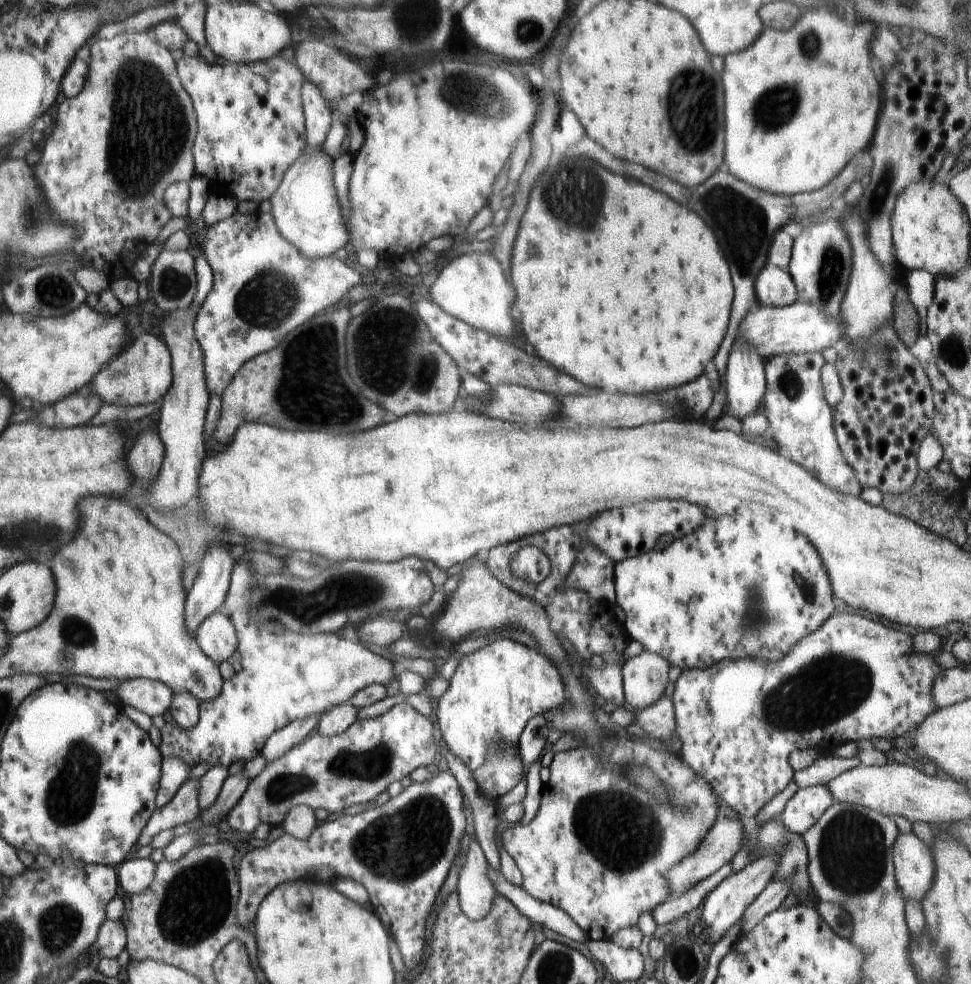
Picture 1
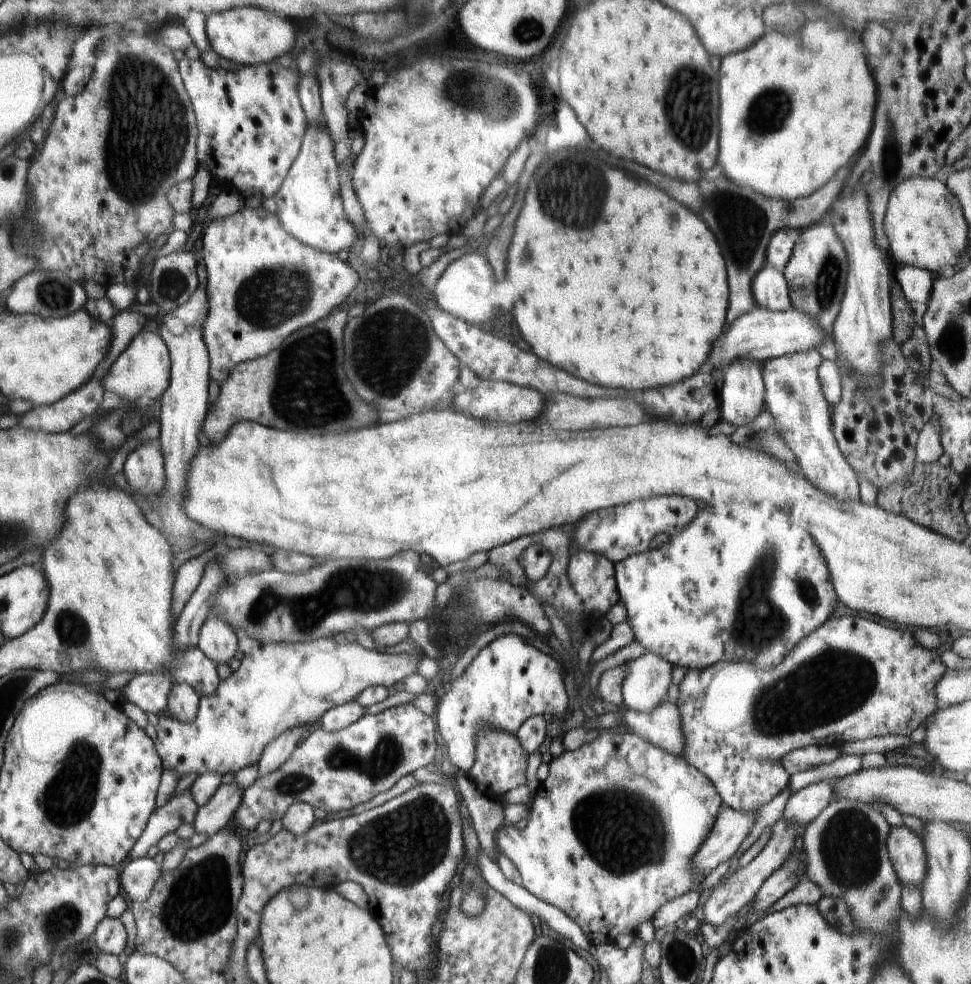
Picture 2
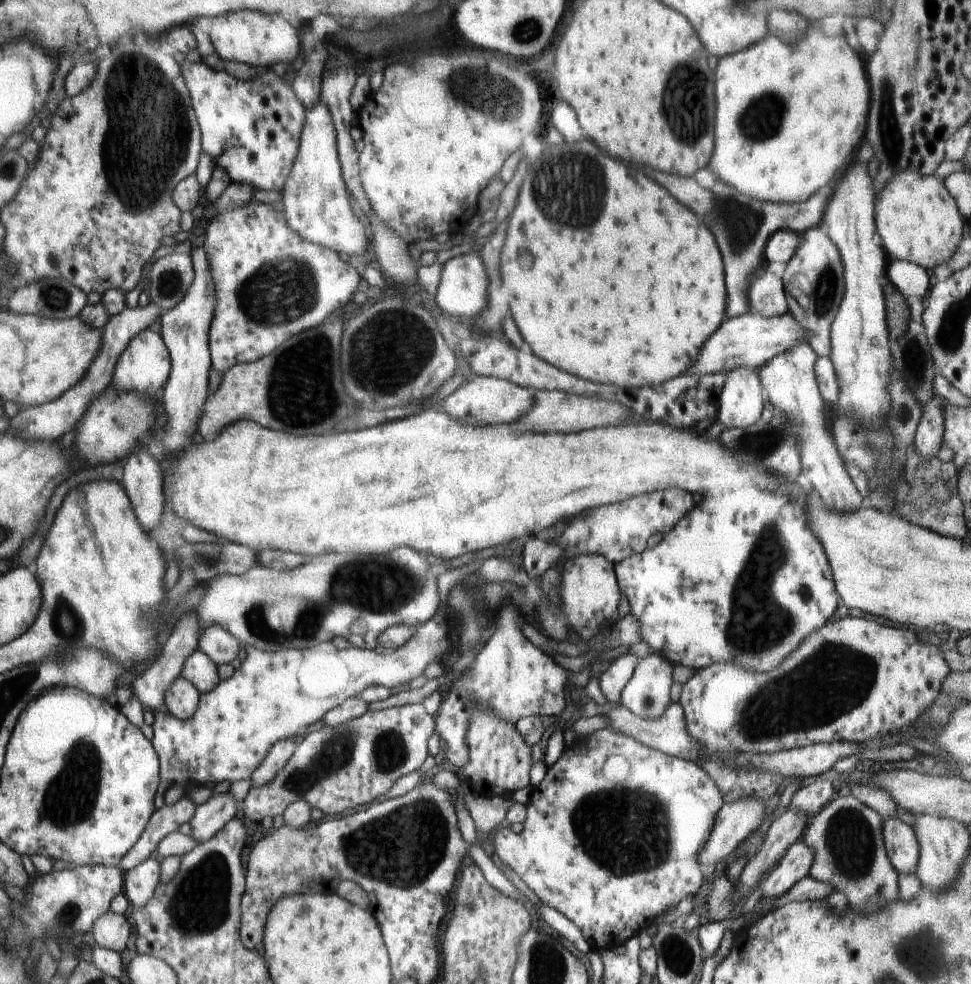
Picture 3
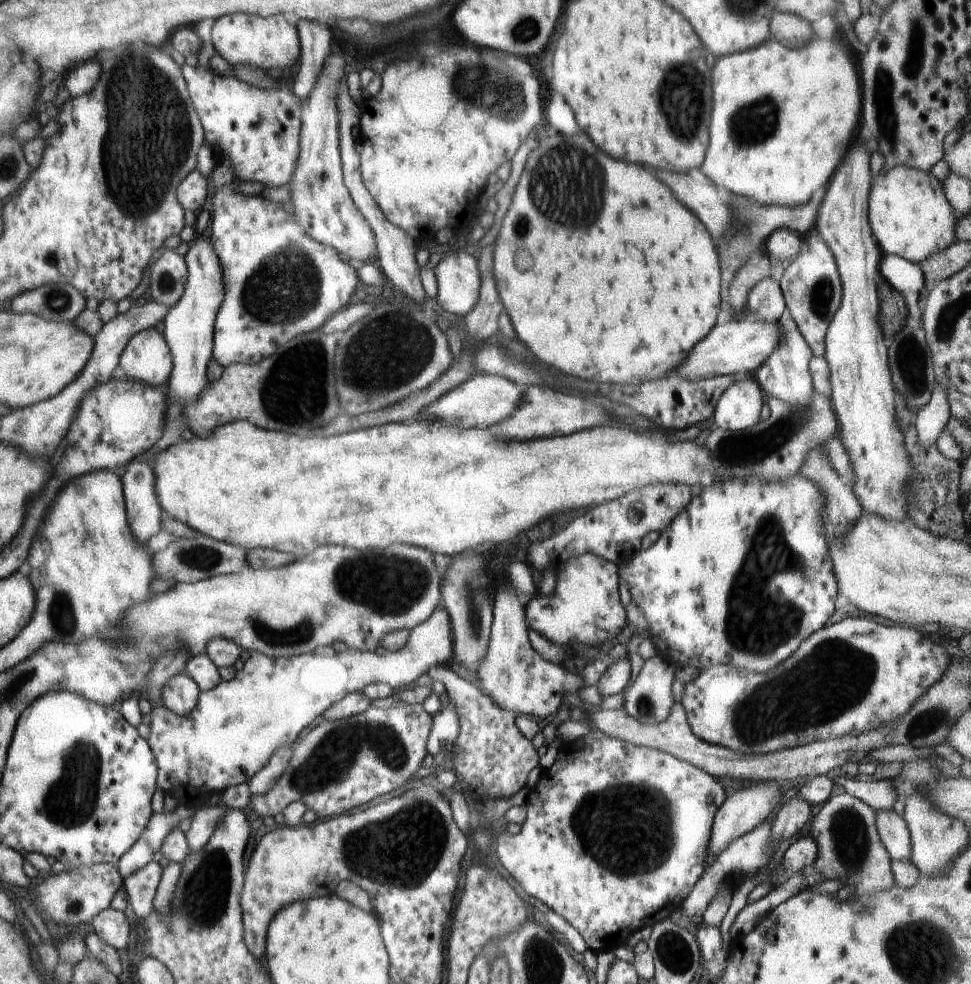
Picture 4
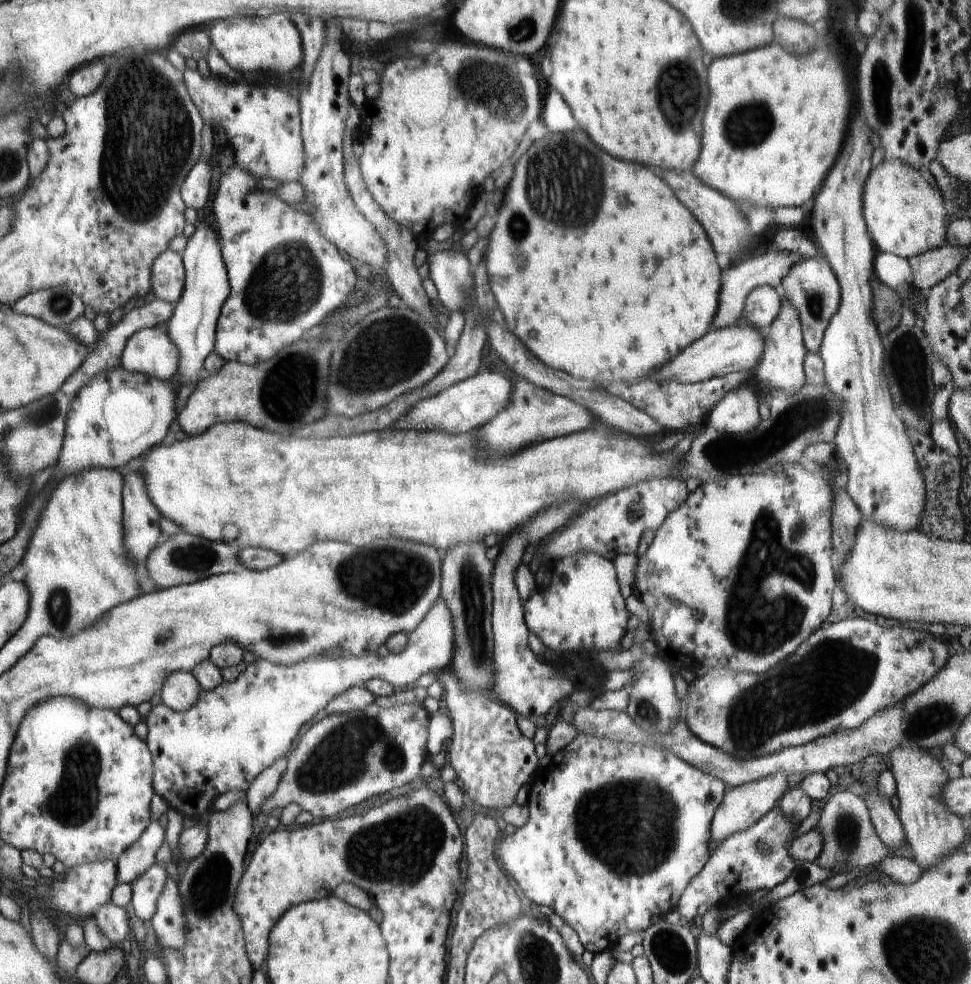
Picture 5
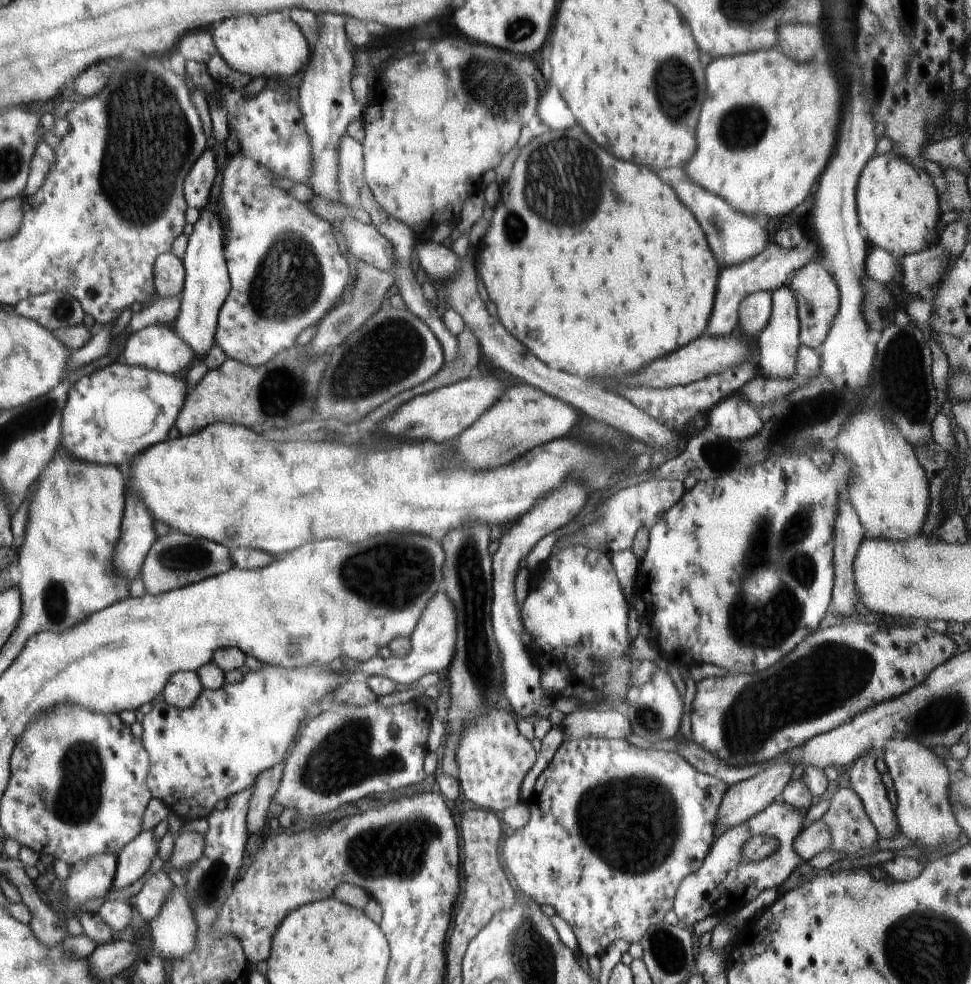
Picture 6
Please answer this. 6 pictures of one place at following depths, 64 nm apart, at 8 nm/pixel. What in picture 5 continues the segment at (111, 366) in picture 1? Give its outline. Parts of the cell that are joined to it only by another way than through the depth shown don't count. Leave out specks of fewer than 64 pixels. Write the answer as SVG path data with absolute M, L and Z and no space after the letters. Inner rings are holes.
M148 327L128 338L119 365L128 372L168 381L178 374L178 362L180 354L167 332Z

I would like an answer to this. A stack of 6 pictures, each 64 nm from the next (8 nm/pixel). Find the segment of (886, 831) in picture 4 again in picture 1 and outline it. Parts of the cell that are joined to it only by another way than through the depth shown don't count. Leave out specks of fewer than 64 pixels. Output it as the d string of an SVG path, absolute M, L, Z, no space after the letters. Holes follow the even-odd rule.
M914 833L898 834L892 846L895 878L905 900L922 903L934 882L934 868L930 847Z

